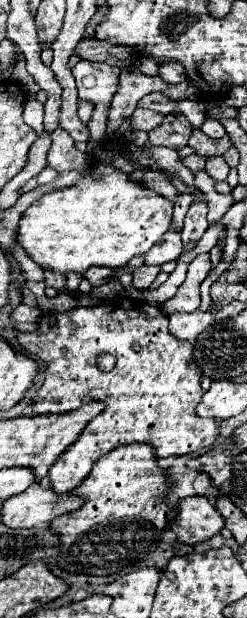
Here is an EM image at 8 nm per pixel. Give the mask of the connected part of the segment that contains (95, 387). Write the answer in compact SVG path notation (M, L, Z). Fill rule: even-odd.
M117 298L117 300L107 300L105 304L95 308L73 308L63 314L45 314L43 318L39 318L37 324L39 328L35 332L17 334L17 342L21 344L21 348L47 362L47 370L45 370L47 376L43 386L37 390L33 398L31 416L73 412L93 400L105 402L105 410L89 422L89 426L81 432L77 444L71 444L69 450L59 456L57 464L51 466L49 486L57 494L71 492L75 486L79 486L89 476L91 466L103 454L111 452L121 444L145 442L153 446L157 458L167 458L167 456L193 454L201 448L209 448L215 442L219 434L217 422L195 414L195 406L199 404L203 390L201 390L201 372L189 364L193 346L191 342L179 340L169 334L169 328L167 328L169 320L159 306L141 304L135 308L127 308L127 298ZM101 352L111 352L117 358L117 364L111 372L101 372L95 366L97 356Z

